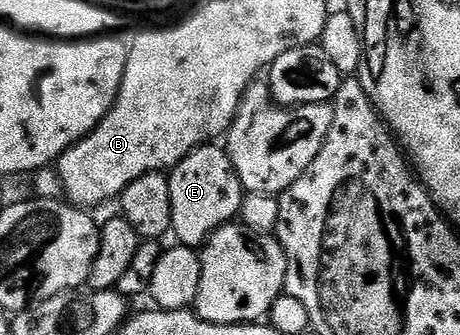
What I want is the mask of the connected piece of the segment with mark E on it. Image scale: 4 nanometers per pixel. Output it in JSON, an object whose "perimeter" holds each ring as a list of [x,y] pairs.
{"perimeter":[[[221,144],[198,146],[179,165],[169,170],[168,176],[172,195],[170,227],[177,244],[201,247],[216,230],[224,228],[237,218],[244,190],[240,179],[234,174],[230,156]]]}

